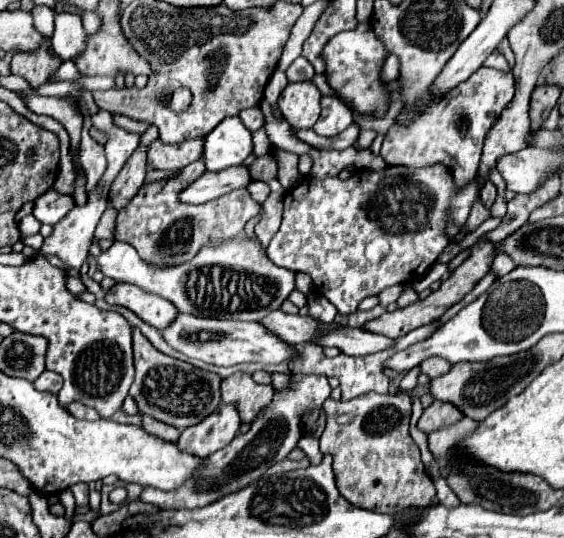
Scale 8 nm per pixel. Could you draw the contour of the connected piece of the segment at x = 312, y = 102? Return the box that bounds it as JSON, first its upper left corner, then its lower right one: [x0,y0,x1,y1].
[278,82,320,130]

